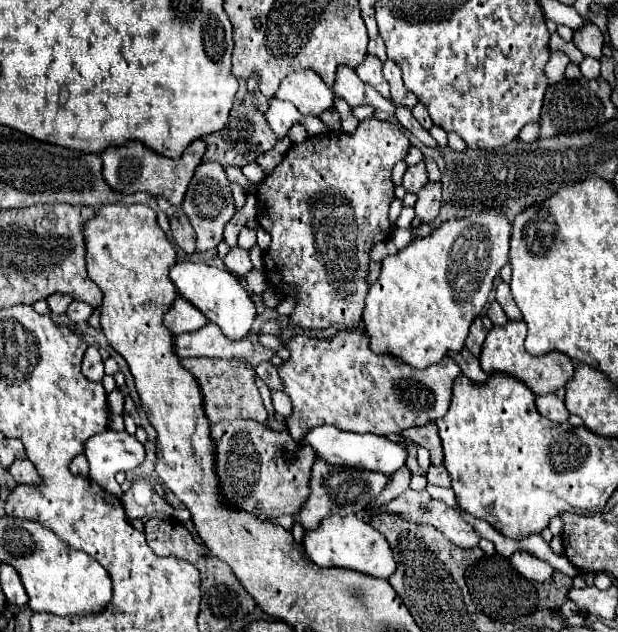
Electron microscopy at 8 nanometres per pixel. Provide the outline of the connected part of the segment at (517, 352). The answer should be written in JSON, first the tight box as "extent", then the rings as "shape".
{"extent":[479,320,575,396],"shape":[[[509,320],[505,326],[491,328],[483,342],[483,350],[479,356],[481,368],[487,370],[489,374],[511,374],[513,378],[523,382],[527,388],[531,388],[537,396],[545,396],[545,394],[555,392],[557,388],[565,386],[573,378],[573,368],[575,368],[573,360],[569,360],[565,354],[559,354],[559,352],[531,356],[523,348],[525,336],[527,336],[527,326],[523,320],[521,322]]]}

